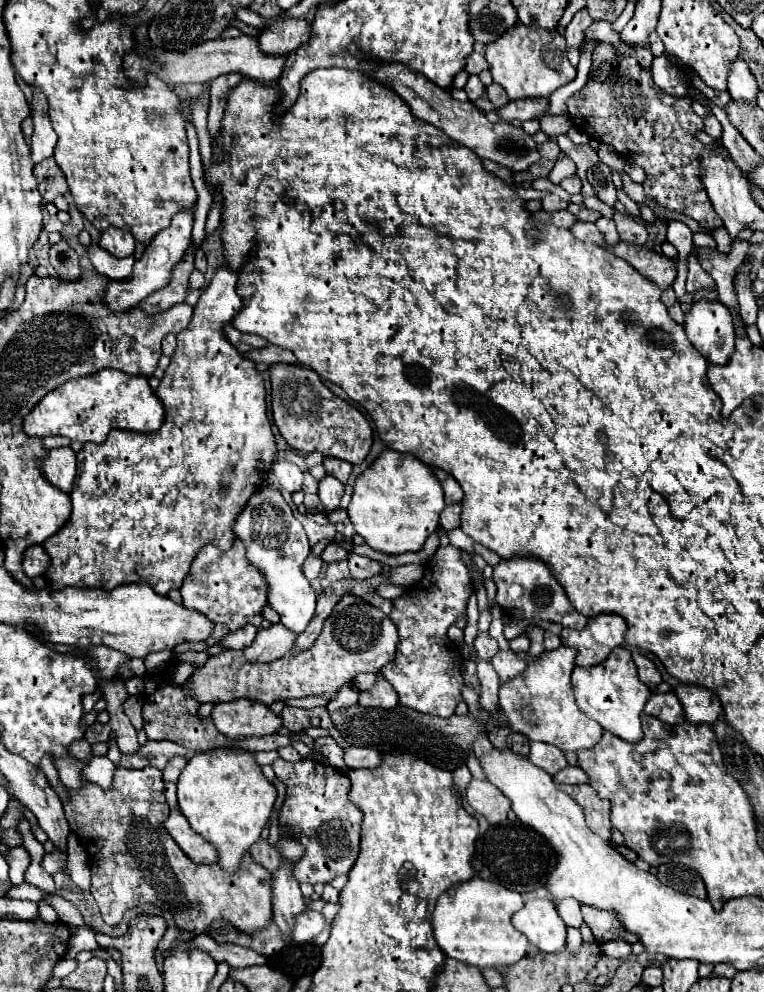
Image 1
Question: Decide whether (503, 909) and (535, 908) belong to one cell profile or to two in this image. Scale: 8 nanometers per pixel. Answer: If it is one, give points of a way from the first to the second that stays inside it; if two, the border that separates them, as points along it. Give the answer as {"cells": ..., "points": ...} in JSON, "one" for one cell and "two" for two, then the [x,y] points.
{"cells":"two","points":[[525,901],[524,907],[514,913],[511,922],[520,933],[523,933],[528,938],[531,947]]}

